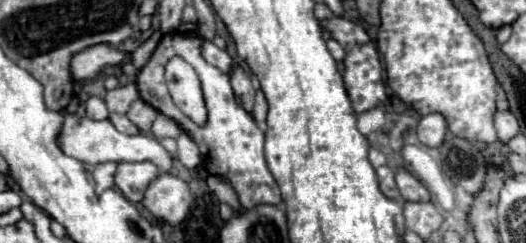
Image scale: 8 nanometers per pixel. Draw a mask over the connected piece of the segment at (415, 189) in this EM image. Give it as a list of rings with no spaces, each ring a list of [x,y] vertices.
[[[397,169],[395,181],[405,201],[431,201],[431,193],[427,191],[427,187],[419,179],[415,179],[407,169]]]

